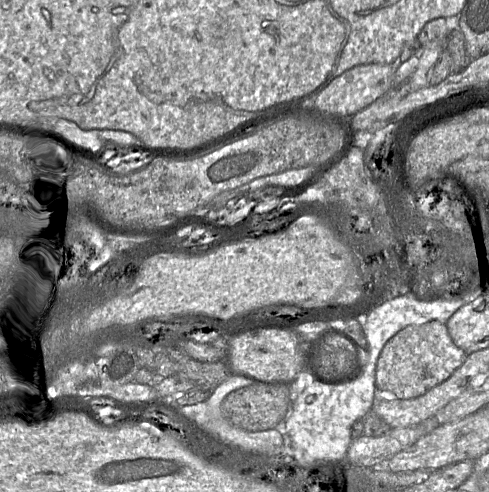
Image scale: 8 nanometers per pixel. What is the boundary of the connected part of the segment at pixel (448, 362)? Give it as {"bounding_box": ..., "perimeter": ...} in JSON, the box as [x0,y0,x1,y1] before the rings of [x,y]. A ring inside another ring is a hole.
{"bounding_box":[376,321,467,399],"perimeter":[[[430,321],[410,325],[395,334],[383,347],[376,366],[376,388],[388,391],[399,399],[411,399],[423,395],[429,389],[446,380],[466,359],[467,353],[457,347],[450,337],[446,324]]]}

